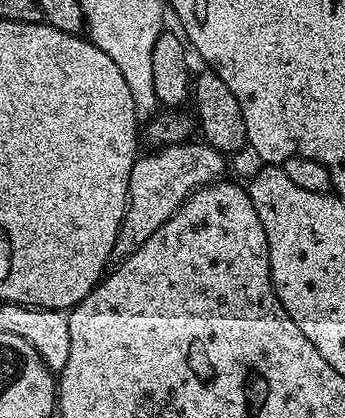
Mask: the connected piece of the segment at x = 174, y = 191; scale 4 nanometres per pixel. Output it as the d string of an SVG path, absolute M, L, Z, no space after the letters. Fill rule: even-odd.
M203 141L170 143L152 149L149 155L141 154L130 169L128 204L114 241L112 259L119 261L142 249L149 237L158 233L158 229L176 215L176 210L192 196L193 191L207 183L217 182L224 169L226 171L225 156Z

